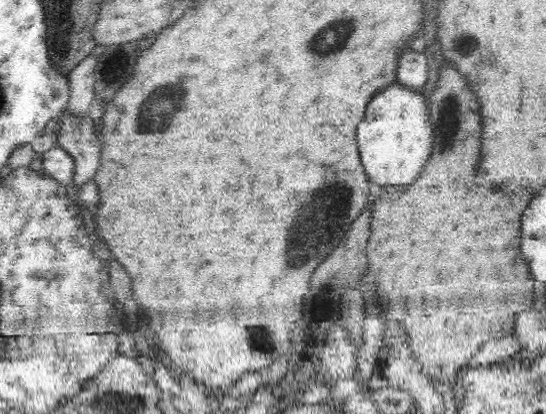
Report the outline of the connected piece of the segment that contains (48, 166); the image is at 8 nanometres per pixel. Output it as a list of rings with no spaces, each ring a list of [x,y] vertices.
[[[57,145],[42,154],[42,164],[43,170],[49,176],[57,178],[58,181],[62,181],[68,187],[68,195],[75,200],[77,192],[73,190],[73,184],[71,184],[75,169],[75,162],[72,155],[64,147]]]

